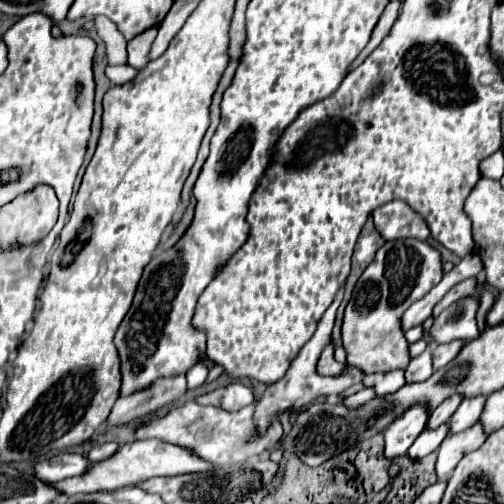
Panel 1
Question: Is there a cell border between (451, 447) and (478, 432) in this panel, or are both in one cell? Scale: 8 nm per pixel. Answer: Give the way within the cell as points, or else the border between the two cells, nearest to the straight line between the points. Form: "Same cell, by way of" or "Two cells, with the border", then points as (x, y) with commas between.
Same cell, by way of (464, 443)

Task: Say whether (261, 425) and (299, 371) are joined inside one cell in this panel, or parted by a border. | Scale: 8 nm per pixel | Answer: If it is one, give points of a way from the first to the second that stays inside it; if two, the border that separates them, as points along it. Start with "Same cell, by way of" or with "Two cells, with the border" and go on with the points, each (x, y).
Same cell, by way of (284, 396)

